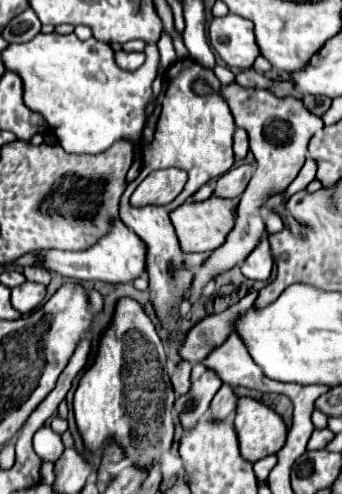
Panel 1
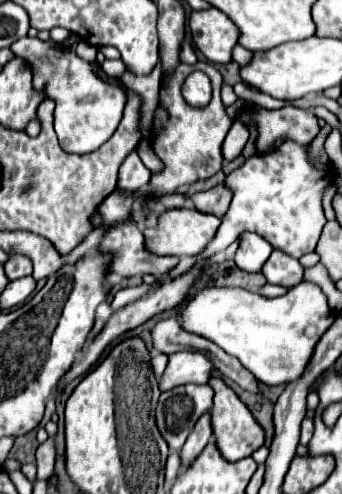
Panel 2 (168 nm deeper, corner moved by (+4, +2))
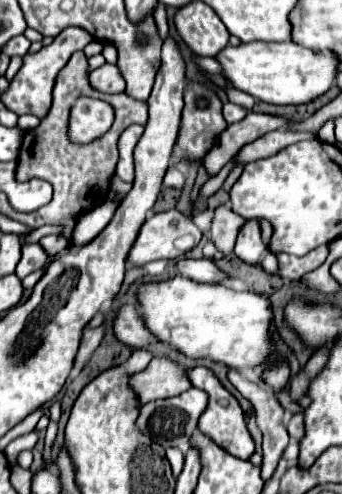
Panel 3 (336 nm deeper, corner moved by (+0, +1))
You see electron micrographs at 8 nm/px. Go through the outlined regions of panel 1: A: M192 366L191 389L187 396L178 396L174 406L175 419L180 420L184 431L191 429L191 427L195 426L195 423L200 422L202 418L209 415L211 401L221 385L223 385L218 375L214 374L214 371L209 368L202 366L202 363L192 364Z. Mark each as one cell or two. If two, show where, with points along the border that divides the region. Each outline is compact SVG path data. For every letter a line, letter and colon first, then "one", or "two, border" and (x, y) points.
A: one

